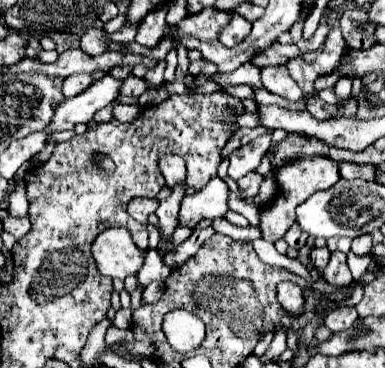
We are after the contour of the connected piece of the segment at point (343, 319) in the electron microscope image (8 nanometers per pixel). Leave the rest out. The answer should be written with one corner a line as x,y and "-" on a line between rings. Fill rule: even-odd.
341,305
325,317
325,327
329,327
333,333
339,333
339,331
349,329
357,319
359,319
359,315
357,315
355,307
343,307

